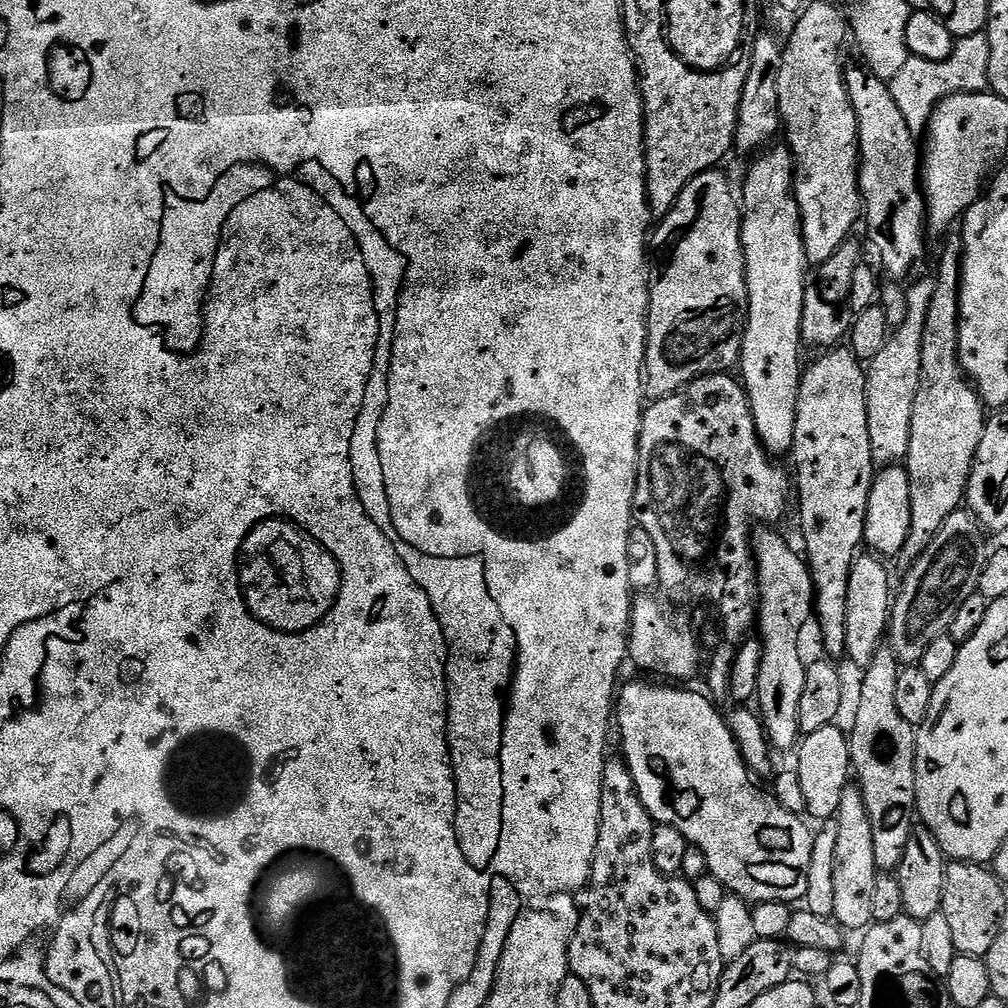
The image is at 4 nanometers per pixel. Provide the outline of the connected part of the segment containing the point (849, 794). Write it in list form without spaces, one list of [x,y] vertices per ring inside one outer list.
[[[850,786],[844,791],[834,823],[838,826],[838,847],[834,854],[834,919],[841,929],[864,930],[873,923],[874,886],[878,869],[874,858],[874,830],[870,830],[866,802],[859,787]]]

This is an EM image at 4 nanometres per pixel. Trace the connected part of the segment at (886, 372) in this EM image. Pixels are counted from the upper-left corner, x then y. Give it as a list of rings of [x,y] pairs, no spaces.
[[[928,274],[921,280],[915,280],[906,288],[906,322],[894,329],[886,346],[882,346],[877,356],[866,364],[866,422],[870,430],[872,463],[876,466],[899,465],[907,457],[910,446],[910,418],[914,414],[914,398],[918,398],[922,374],[922,334],[926,326],[926,314],[930,310],[930,298],[934,298],[936,277]]]

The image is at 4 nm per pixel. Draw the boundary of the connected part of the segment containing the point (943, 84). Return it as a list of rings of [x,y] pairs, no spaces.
[[[984,32],[973,36],[965,36],[962,46],[957,47],[950,58],[930,62],[926,58],[911,55],[890,82],[894,102],[898,102],[898,110],[902,110],[902,118],[906,118],[906,126],[910,126],[913,136],[925,135],[934,110],[947,96],[957,96],[959,92],[982,92],[989,87],[988,67],[990,66],[990,42]]]

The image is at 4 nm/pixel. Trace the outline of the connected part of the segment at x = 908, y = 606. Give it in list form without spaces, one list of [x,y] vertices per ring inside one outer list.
[[[958,510],[946,518],[942,530],[934,534],[934,542],[926,546],[926,550],[916,559],[916,563],[907,569],[908,577],[904,585],[899,585],[892,605],[892,618],[890,621],[890,644],[896,649],[896,657],[901,665],[919,665],[922,654],[926,654],[930,644],[939,636],[947,633],[948,627],[954,622],[954,614],[958,614],[958,606],[966,602],[980,587],[980,575],[988,561],[989,545],[984,545],[985,529],[981,528],[975,516],[967,510]]]

